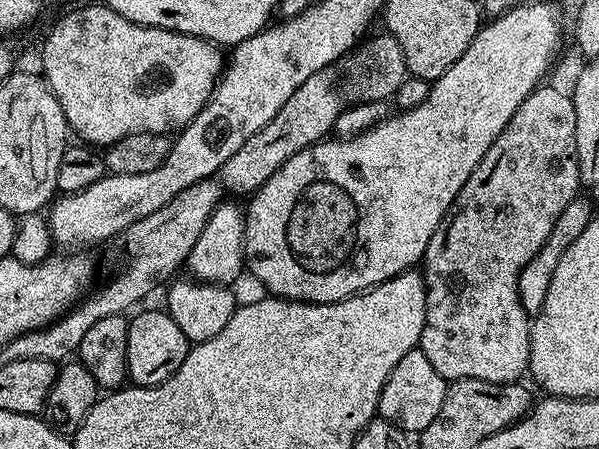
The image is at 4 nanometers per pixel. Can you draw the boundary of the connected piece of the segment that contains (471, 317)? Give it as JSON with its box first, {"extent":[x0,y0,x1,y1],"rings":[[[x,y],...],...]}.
{"extent":[418,85,581,382],"rings":[[[547,85],[536,86],[533,93],[523,101],[521,108],[517,108],[517,112],[513,112],[513,116],[501,132],[501,136],[497,136],[497,140],[493,140],[493,148],[489,148],[489,152],[485,152],[481,164],[477,164],[477,168],[473,168],[473,176],[469,176],[469,180],[465,180],[465,188],[461,188],[457,200],[449,208],[449,212],[443,217],[441,224],[437,224],[437,232],[433,232],[433,236],[423,253],[421,273],[423,282],[427,285],[427,307],[425,308],[425,324],[419,337],[418,349],[422,350],[423,355],[429,360],[429,364],[433,364],[433,368],[437,368],[437,372],[441,372],[441,376],[445,379],[472,378],[473,380],[489,380],[490,382],[518,382],[524,377],[522,374],[528,373],[531,365],[532,319],[519,299],[518,277],[521,276],[522,269],[529,263],[529,260],[536,256],[541,246],[545,244],[546,238],[553,230],[553,224],[557,221],[557,216],[560,216],[565,206],[573,201],[581,190],[579,165],[577,164],[577,132],[575,131],[577,112],[573,112],[573,100],[566,89],[564,91],[558,90],[555,86]]]}

